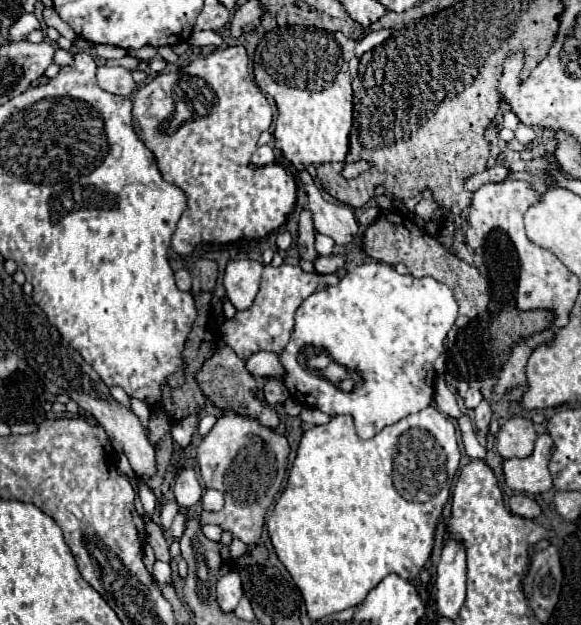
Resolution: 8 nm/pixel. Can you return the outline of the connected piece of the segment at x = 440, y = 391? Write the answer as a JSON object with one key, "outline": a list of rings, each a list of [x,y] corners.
{"outline":[[[438,376],[438,378],[436,378],[434,402],[436,402],[436,406],[438,406],[442,412],[446,412],[448,416],[452,416],[452,418],[458,418],[458,416],[460,416],[460,410],[458,410],[458,404],[456,404],[456,396],[448,390],[444,376]]]}

